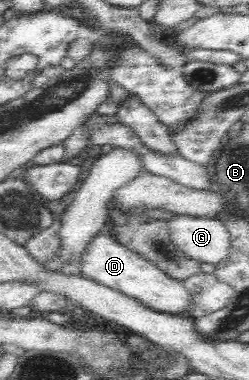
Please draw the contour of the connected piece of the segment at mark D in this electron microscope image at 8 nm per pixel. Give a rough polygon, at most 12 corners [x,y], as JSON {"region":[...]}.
{"region":[[96,234],[81,276],[160,313],[186,316],[190,296],[152,262]]}

